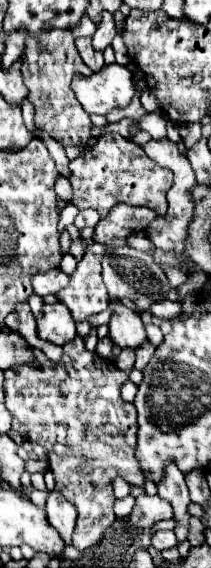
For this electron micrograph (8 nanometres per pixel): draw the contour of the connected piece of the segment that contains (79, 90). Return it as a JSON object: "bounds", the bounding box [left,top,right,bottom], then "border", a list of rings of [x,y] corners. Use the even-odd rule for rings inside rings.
{"bounds":[72,64,136,114],"border":[[[106,64],[92,76],[76,76],[72,80],[72,90],[88,114],[108,114],[114,108],[124,108],[130,104],[136,88],[132,84],[132,72],[122,64]]]}

